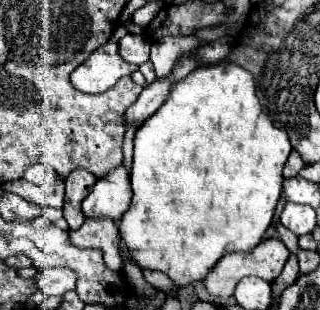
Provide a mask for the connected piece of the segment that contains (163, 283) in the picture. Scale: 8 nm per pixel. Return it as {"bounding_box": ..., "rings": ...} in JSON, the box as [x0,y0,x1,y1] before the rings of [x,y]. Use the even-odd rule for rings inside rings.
{"bounding_box":[142,268,177,294],"rings":[[[142,268],[142,274],[144,274],[144,278],[146,278],[146,282],[148,282],[148,284],[152,284],[154,288],[162,290],[165,294],[177,293],[177,290],[174,290],[172,281],[168,280],[168,276],[166,276],[166,274],[156,272],[156,270],[144,270],[144,268]]]}

